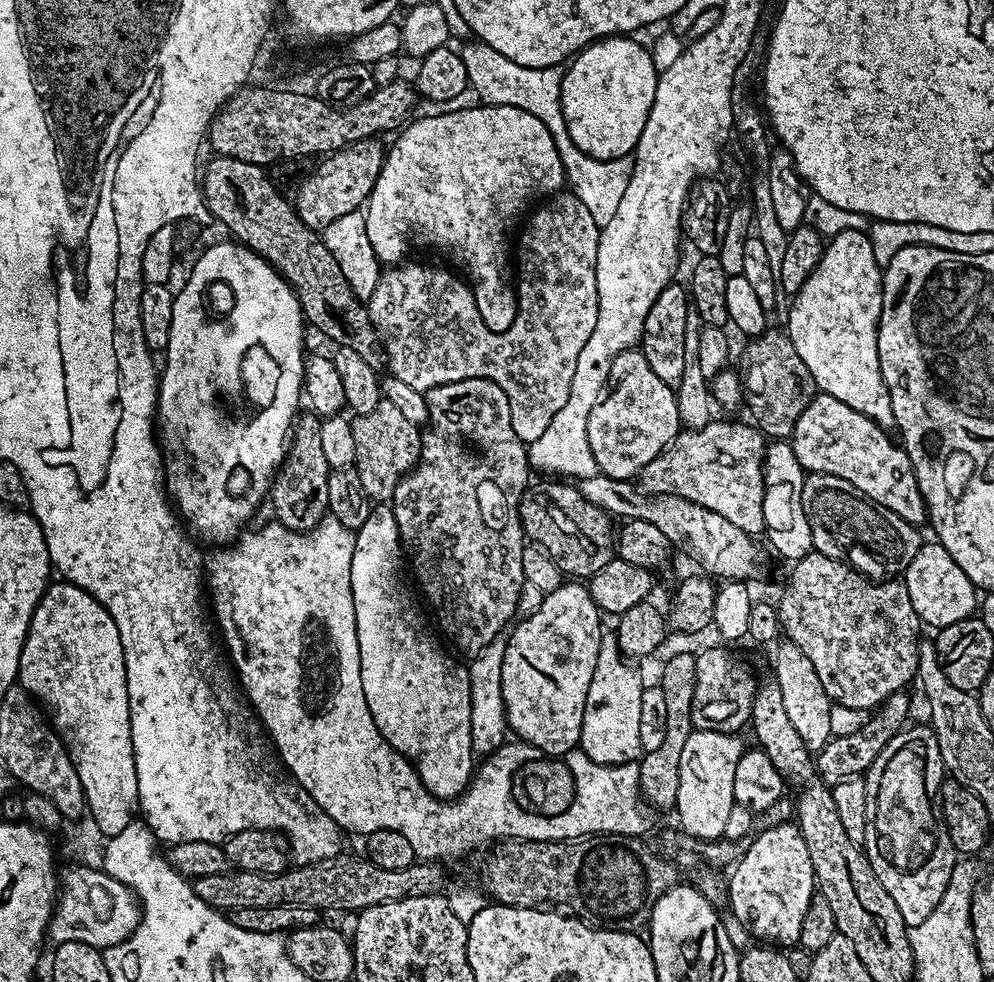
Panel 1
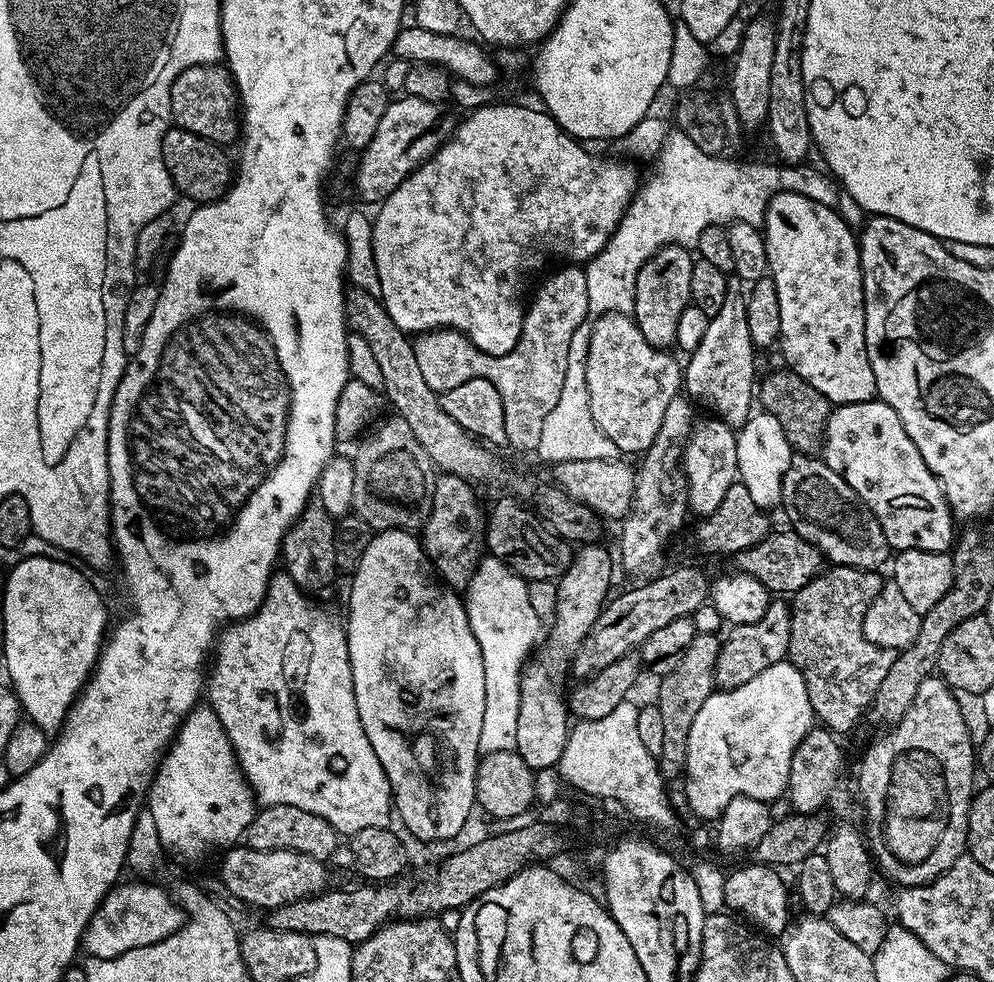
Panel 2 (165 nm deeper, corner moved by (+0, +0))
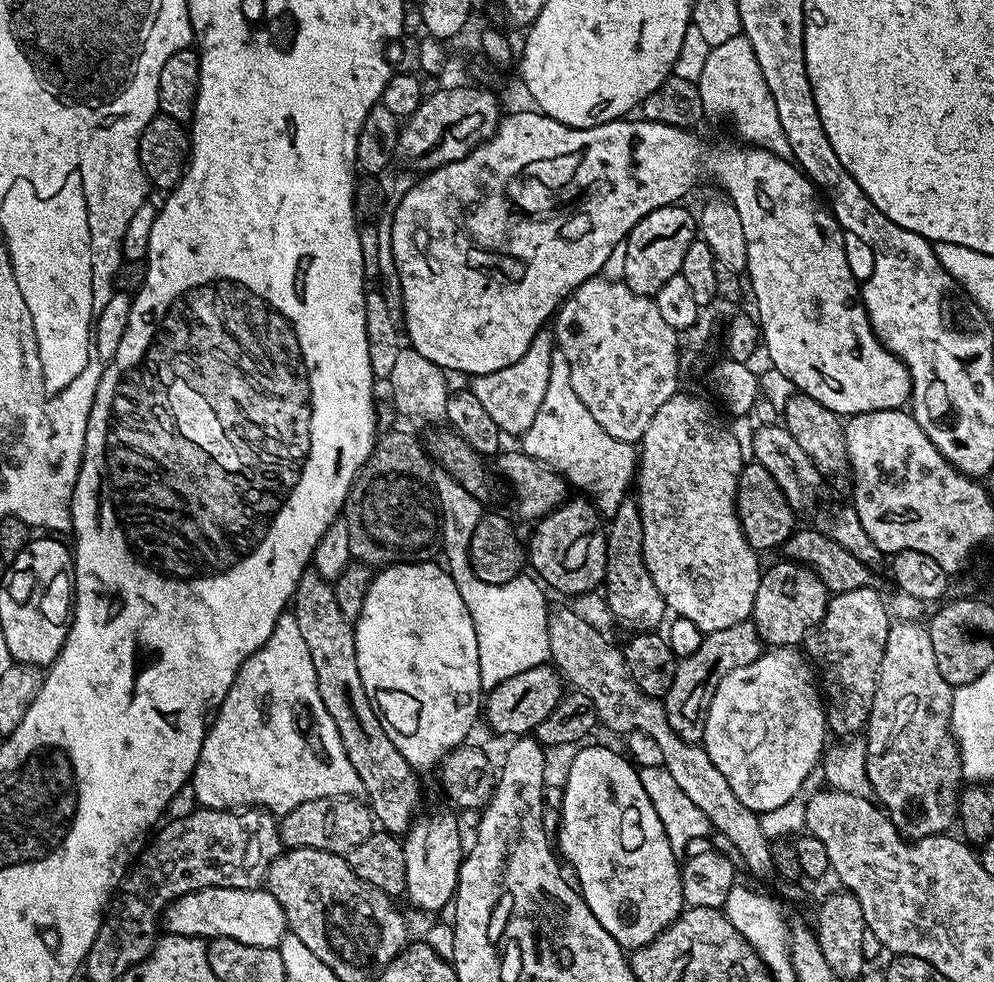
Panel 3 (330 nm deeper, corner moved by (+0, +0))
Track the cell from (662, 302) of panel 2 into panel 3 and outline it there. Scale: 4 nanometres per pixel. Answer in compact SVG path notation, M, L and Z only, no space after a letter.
M679 203L662 206L646 214L646 218L628 231L622 280L634 294L655 297L670 278L679 276L682 258L686 258L686 250L690 250L692 241L698 236L698 220L694 212L680 207L684 206Z

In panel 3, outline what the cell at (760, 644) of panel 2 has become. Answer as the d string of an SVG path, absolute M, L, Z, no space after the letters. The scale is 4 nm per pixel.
M780 558L777 564L763 569L758 582L758 594L754 594L751 621L755 624L761 641L772 648L803 645L805 636L816 627L828 609L830 593L827 586L805 564Z

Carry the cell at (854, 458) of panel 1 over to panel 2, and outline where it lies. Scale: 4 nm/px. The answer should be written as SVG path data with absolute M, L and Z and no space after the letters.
M873 398L857 404L841 404L833 407L832 413L824 424L824 442L822 459L834 474L841 478L856 492L856 498L879 520L886 529L889 549L896 552L906 550L926 550L927 552L947 553L953 547L952 524L954 517L948 499L940 489L936 475L928 469L922 454L918 454L918 446L906 434L906 426L902 426L902 418L894 414L894 410L885 400Z

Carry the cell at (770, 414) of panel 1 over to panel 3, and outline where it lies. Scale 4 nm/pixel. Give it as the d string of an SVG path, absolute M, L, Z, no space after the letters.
M796 392L782 410L782 424L790 430L790 434L794 434L794 439L798 446L802 446L806 458L814 462L823 483L827 487L829 484L836 492L847 493L852 482L852 467L846 454L845 421L826 406L822 406L822 402L810 398L804 392Z

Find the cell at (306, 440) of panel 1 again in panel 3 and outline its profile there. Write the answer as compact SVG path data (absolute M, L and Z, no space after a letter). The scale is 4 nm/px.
M309 570L302 574L302 578L296 587L296 595L290 601L290 611L298 622L298 631L306 646L310 650L310 658L314 661L314 674L318 678L318 695L322 698L322 706L334 718L334 726L338 726L338 734L342 738L342 746L350 758L350 766L358 774L358 778L364 787L363 795L366 803L372 809L375 823L385 832L391 832L393 836L400 838L412 827L412 821L416 819L420 808L420 780L417 769L412 768L402 754L390 742L388 729L372 700L366 694L366 686L362 686L362 674L358 674L358 654L356 653L356 629L353 621L342 614L338 602L334 598L334 587L329 581L323 580L315 570Z

